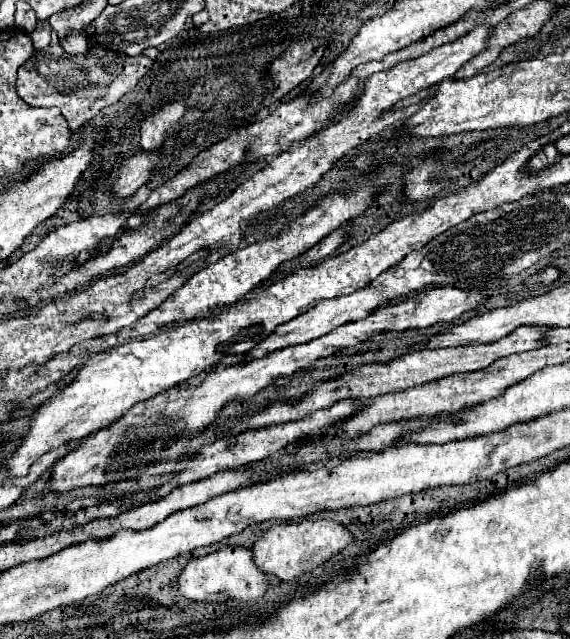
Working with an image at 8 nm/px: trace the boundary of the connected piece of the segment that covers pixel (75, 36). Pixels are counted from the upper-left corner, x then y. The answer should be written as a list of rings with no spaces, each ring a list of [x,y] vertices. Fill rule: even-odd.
[[[77,30],[69,32],[69,34],[61,40],[61,46],[63,46],[63,50],[69,52],[69,54],[85,54],[85,52],[89,52],[85,34],[83,34],[83,32],[77,32]]]

